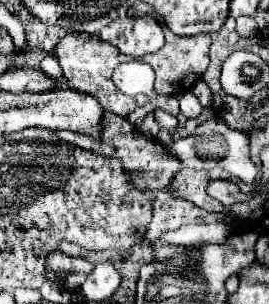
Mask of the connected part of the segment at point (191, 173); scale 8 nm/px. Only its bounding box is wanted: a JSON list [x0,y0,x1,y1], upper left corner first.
[172,170,216,212]

